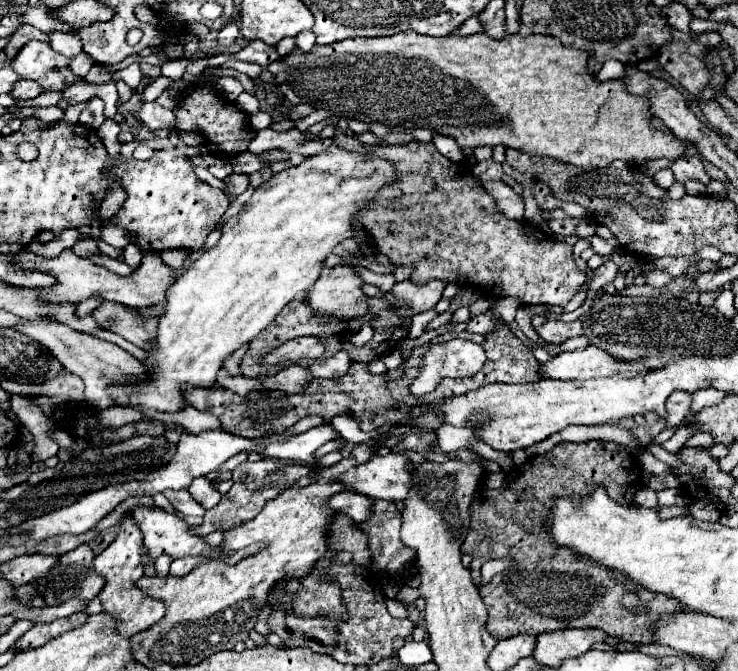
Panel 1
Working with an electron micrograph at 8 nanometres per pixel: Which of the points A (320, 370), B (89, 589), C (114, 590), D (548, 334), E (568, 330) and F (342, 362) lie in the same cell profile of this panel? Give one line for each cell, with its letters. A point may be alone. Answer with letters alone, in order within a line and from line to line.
A F
B
C
D E

